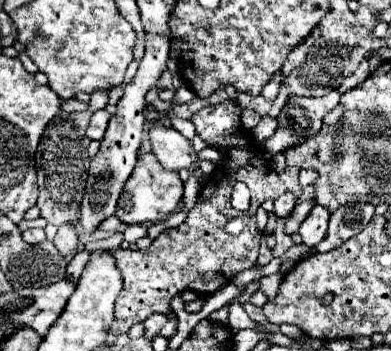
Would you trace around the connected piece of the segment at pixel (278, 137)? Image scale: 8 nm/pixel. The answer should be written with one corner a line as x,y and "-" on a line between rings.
331,90
323,98
299,98
291,96
277,116
277,130
263,142
263,148
271,154
283,154
293,144
313,138
321,130
321,120
339,104
341,94

